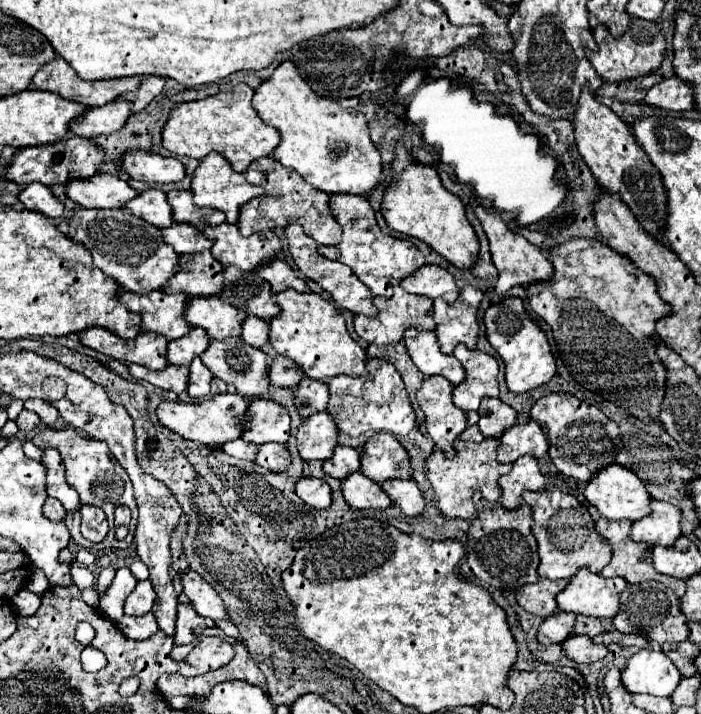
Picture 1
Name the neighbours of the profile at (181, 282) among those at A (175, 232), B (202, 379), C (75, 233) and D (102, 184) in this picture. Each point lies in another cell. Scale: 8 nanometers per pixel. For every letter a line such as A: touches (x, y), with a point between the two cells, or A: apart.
A: touches (194, 253)
B: apart
C: touches (173, 274)
D: apart

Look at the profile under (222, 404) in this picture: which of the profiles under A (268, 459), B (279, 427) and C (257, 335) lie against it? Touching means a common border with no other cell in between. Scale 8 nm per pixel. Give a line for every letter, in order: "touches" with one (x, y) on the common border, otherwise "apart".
A: apart
B: touches (243, 418)
C: apart

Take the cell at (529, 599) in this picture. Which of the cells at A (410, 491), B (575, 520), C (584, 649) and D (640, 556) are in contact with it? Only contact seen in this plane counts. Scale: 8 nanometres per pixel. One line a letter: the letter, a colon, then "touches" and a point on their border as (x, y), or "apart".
A: apart
B: touches (553, 579)
C: apart
D: apart

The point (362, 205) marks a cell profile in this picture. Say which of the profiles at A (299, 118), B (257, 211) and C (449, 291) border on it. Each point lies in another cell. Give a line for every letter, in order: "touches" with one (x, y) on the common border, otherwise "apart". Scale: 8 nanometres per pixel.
A: touches (350, 194)
B: touches (336, 222)
C: touches (412, 273)

